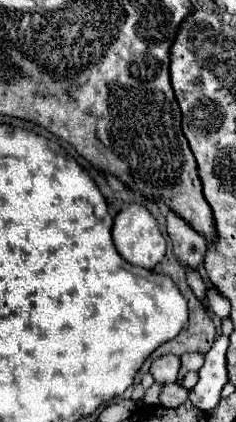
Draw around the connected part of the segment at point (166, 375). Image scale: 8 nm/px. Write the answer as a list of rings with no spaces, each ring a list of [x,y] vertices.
[[[175,354],[161,356],[161,358],[155,360],[153,366],[151,366],[151,374],[155,376],[155,380],[157,380],[159,384],[177,382],[179,370],[181,370],[181,358],[175,356]]]

